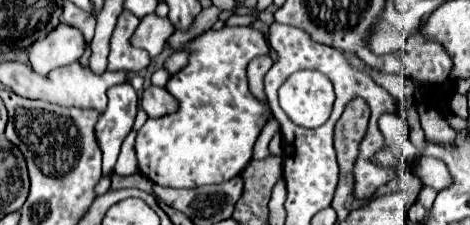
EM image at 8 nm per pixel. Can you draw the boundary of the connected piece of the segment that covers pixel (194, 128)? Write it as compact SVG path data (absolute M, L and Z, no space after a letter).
M223 26L221 30L209 30L191 42L191 58L189 64L169 78L167 90L179 100L179 110L163 116L149 118L141 130L137 132L135 150L139 160L139 172L161 186L175 188L195 188L205 184L227 182L241 174L253 154L253 144L271 114L267 100L259 100L251 94L247 84L247 64L253 58L269 56L269 44L265 36L249 26Z

